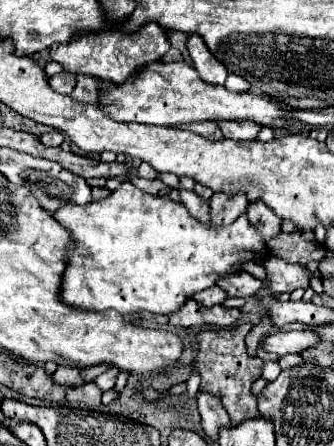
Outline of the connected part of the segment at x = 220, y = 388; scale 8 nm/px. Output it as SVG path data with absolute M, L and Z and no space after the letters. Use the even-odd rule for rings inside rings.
M243 323L233 329L211 329L211 331L201 331L197 335L199 355L195 359L195 367L201 373L201 391L221 397L221 401L229 413L230 423L233 425L241 423L243 419L259 415L257 399L251 393L251 385L255 379L261 377L263 359L247 353L245 335L251 331L251 327L253 327L253 323Z

